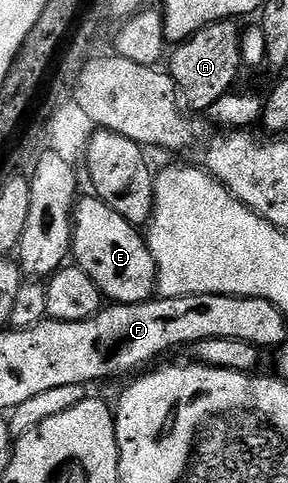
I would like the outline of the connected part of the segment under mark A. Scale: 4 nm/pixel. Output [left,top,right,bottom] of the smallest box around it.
[167,20,243,114]

